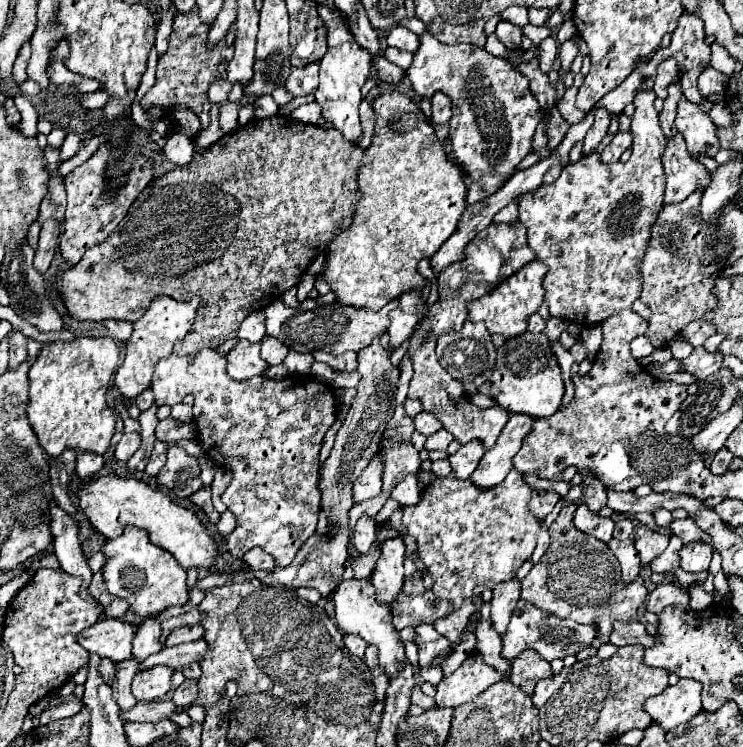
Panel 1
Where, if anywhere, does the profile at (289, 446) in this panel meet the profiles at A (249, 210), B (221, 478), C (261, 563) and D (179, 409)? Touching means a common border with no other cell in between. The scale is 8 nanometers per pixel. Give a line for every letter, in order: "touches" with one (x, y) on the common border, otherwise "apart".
A: touches (195, 351)
B: touches (228, 484)
C: touches (263, 550)
D: touches (192, 414)

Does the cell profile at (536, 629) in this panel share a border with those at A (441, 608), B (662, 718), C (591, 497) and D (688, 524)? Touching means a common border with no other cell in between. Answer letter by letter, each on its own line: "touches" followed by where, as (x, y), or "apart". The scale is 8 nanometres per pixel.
A: apart
B: apart
C: apart
D: apart

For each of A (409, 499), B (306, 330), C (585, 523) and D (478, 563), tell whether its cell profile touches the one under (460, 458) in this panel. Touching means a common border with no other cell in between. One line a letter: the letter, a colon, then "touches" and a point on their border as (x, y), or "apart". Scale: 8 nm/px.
A: apart
B: apart
C: apart
D: touches (459, 477)

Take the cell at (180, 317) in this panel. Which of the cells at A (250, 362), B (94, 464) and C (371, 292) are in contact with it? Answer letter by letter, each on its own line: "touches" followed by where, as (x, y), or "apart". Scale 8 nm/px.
A: apart
B: apart
C: apart

